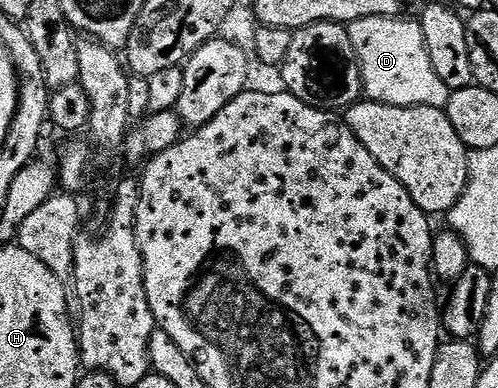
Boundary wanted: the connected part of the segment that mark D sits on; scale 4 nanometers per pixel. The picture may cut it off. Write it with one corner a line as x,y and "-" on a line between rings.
365,17
349,22
348,28
362,72
362,92
369,100
396,107
419,105
445,109
450,102
452,90
444,83
444,79
440,79
440,75
436,75
432,59
428,59
428,47
424,43
421,20
410,17

